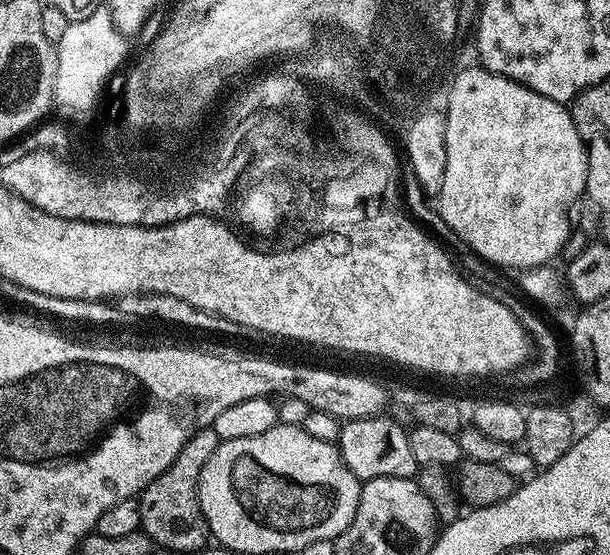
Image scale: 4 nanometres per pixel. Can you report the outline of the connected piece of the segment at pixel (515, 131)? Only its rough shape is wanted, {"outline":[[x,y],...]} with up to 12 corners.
{"outline":[[483,65],[448,88],[443,221],[551,264],[588,185],[571,110]]}

